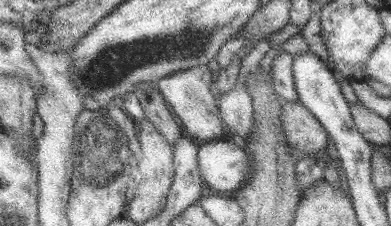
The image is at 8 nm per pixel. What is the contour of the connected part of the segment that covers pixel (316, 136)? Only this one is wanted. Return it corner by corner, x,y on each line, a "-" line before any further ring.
283,100
283,128
289,145
302,152
325,152
330,133
300,100

